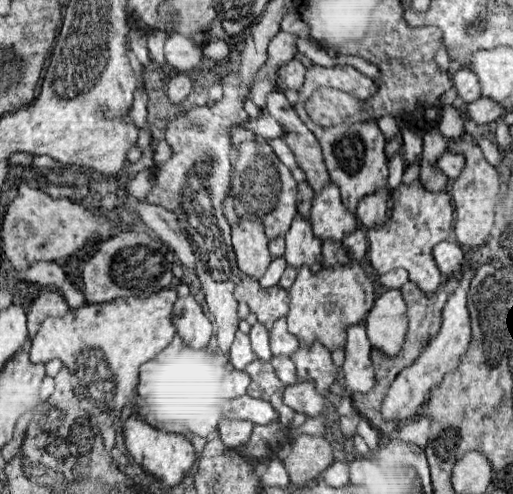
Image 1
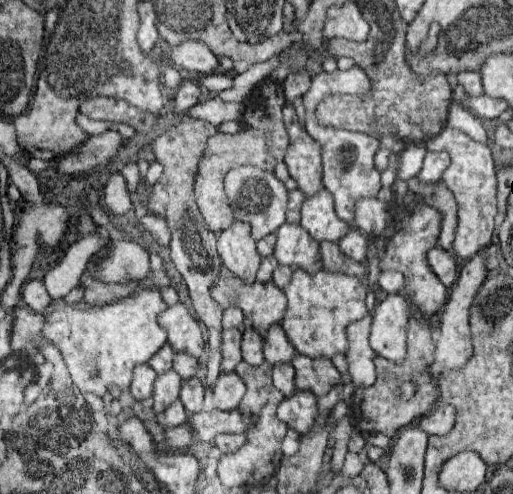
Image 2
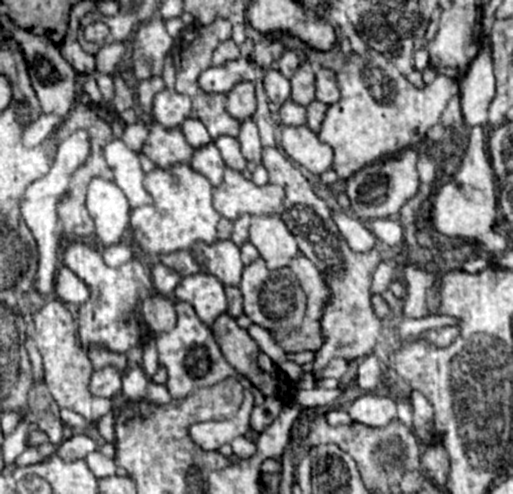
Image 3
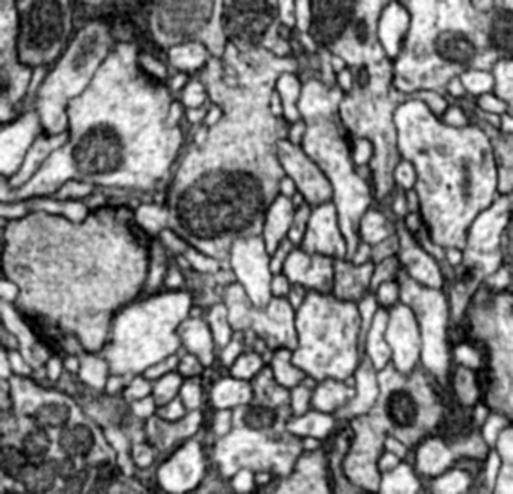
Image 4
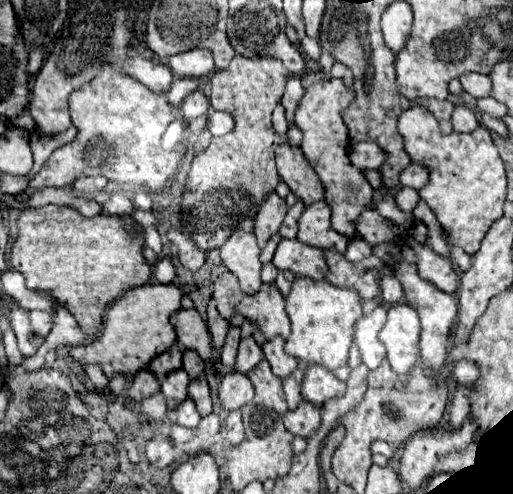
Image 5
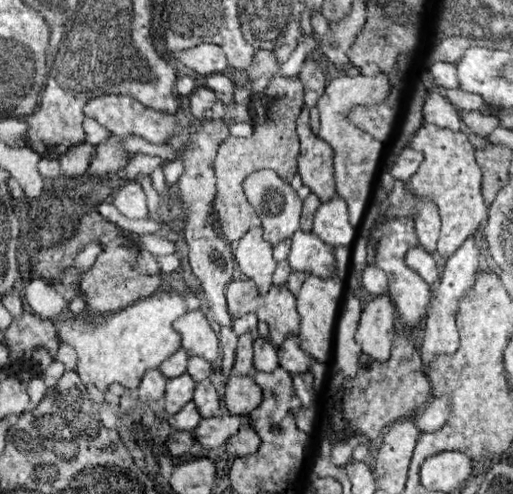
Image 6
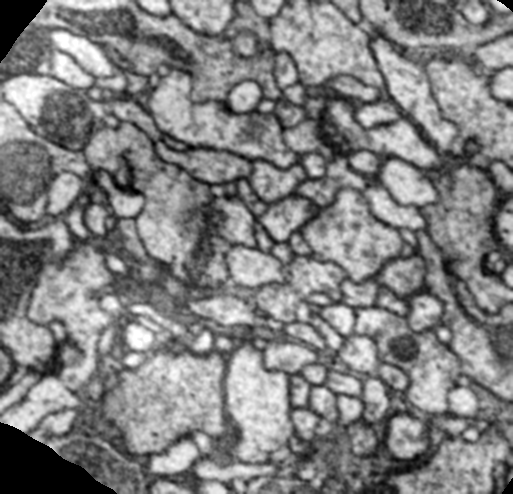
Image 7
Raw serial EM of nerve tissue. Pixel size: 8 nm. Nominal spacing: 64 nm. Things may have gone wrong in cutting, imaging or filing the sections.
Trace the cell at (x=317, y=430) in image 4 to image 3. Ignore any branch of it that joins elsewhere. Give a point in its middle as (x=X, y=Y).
(x=170, y=108)

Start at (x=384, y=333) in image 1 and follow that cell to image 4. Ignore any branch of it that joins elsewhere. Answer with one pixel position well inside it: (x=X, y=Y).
(x=403, y=334)

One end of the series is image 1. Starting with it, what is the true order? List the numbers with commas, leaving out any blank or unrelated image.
1, 3, 2, 6, 7, 5, 4

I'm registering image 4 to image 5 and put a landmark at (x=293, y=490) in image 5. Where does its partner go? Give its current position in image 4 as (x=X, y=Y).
(x=297, y=488)

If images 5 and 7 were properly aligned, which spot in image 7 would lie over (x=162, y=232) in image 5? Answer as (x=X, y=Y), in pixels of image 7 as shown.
(x=187, y=320)

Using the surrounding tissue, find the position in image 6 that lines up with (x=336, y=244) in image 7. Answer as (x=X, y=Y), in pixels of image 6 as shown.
(x=318, y=314)

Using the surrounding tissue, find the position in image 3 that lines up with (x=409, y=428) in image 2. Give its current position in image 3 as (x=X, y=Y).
(x=59, y=117)

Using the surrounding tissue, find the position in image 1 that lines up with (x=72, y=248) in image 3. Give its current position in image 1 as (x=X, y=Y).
(x=434, y=292)

